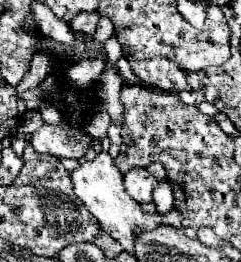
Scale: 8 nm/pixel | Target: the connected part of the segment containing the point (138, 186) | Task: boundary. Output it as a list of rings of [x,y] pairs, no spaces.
[[[133,169],[123,175],[125,191],[137,201],[137,203],[147,203],[151,201],[151,191],[157,185],[157,179],[149,175],[145,169]]]

